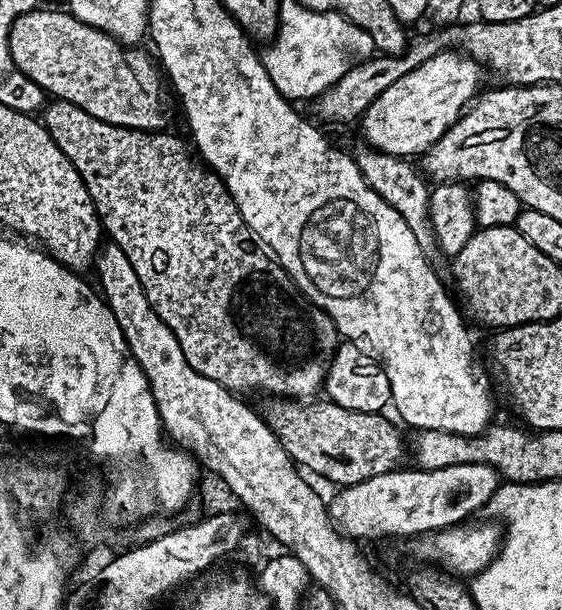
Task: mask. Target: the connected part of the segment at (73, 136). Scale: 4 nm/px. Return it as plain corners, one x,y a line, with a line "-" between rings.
56,99
42,110
41,120
49,131
53,143
57,143
57,147
61,147
65,159
69,159
69,163
73,163
73,167
81,175
81,179
95,204
104,234
110,238
114,245
121,247
121,251
125,251
125,259
129,259
129,263
133,263
133,271
137,271
137,279
141,279
141,287
145,291
153,311
157,311
157,315
163,320
165,327
169,327
169,331
173,331
177,343
181,345
181,355
185,355
185,359
189,363
189,367
193,367
193,371
213,379
236,395
246,395
245,393
251,393
254,389
260,389
261,392
271,393
267,395
274,395
279,399
311,399
316,396
314,393
318,389
320,392
324,388
327,366
341,345
341,338
334,323
325,315
325,311
321,311
313,302
307,300
302,293
296,290
291,276
279,266
278,261
268,256
256,244
250,229
241,219
241,211
237,211
237,203
233,203
233,195
229,195
227,184
212,169
208,169
198,156
192,155
189,149
189,154
187,154
187,149
183,146
181,138
174,137
169,133
170,131
147,132
102,122
101,119
94,118
87,111
83,111
81,107

